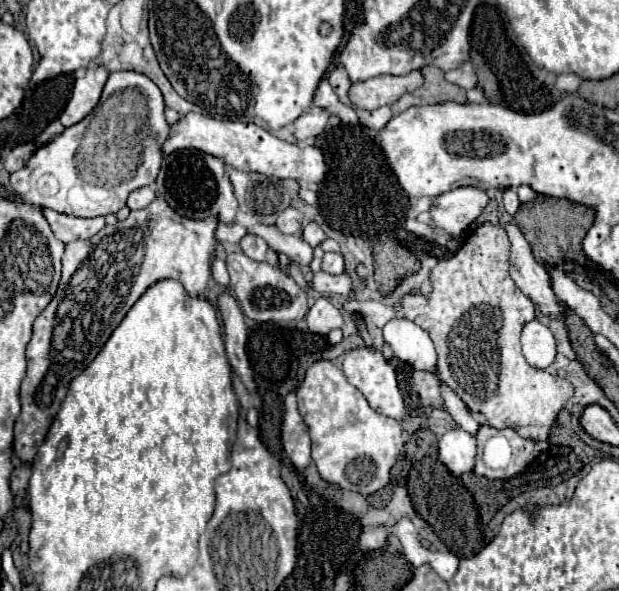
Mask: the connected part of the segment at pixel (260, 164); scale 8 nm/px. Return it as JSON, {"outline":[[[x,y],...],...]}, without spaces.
{"outline":[[[190,112],[186,118],[174,124],[170,128],[170,138],[164,142],[162,148],[164,148],[164,154],[170,154],[182,148],[194,148],[224,160],[230,168],[236,168],[236,170],[260,172],[276,178],[294,178],[298,182],[320,184],[330,170],[320,146],[300,148],[298,144],[290,144],[286,140],[272,136],[268,130],[256,126],[254,122],[218,118],[198,112]]]}

